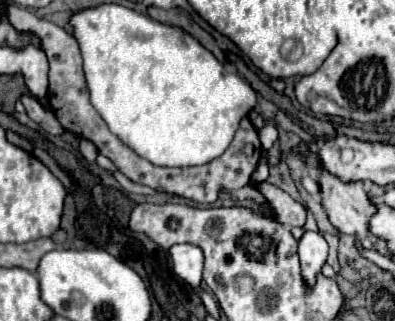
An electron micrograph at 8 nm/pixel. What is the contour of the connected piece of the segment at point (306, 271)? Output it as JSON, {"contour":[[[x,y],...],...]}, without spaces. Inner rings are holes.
{"contour":[[[304,232],[304,236],[298,240],[298,254],[304,280],[312,286],[314,276],[322,270],[322,264],[328,256],[328,244],[324,236],[320,232]]]}

